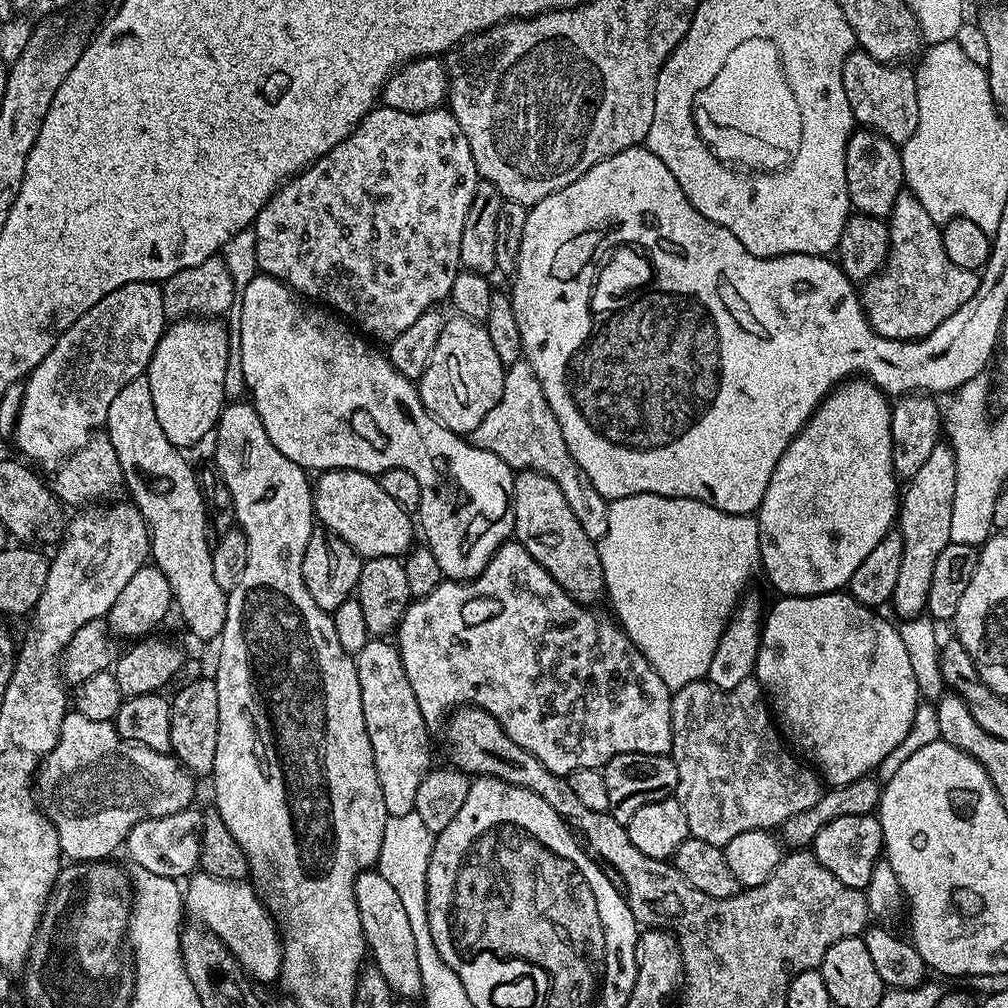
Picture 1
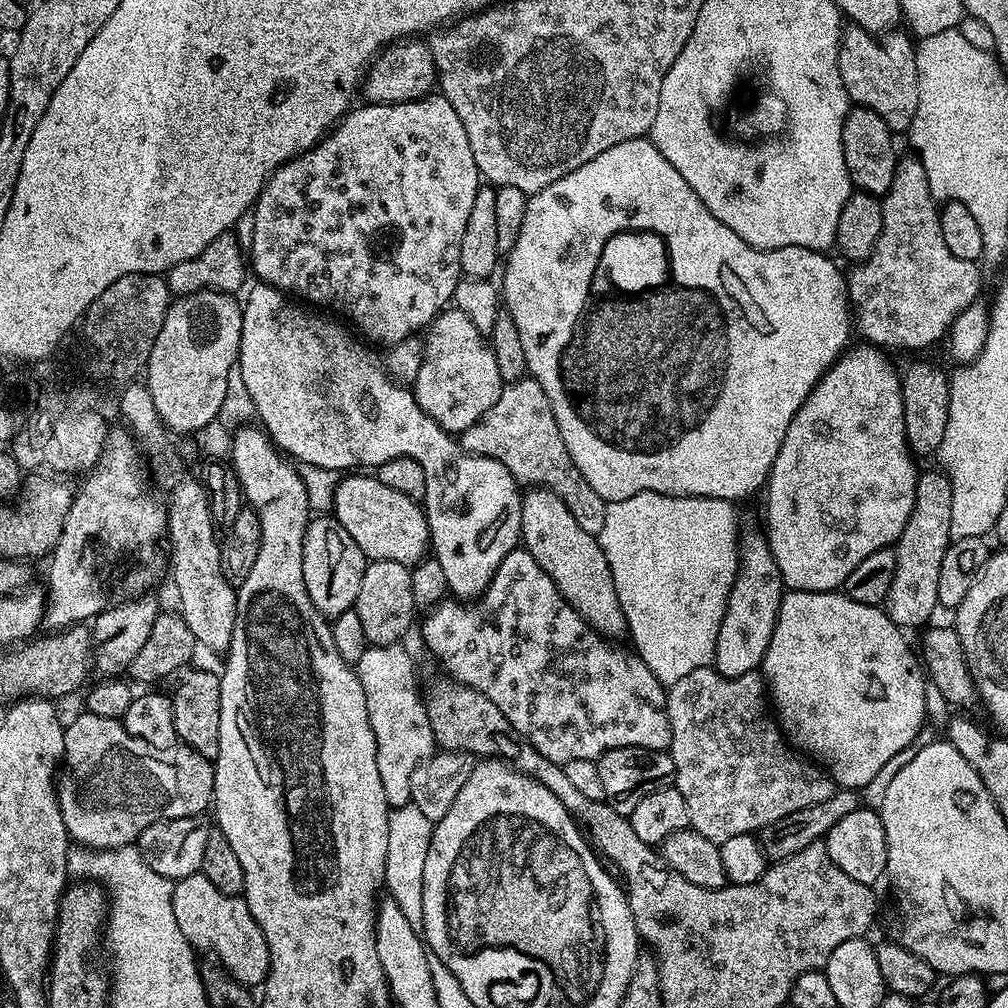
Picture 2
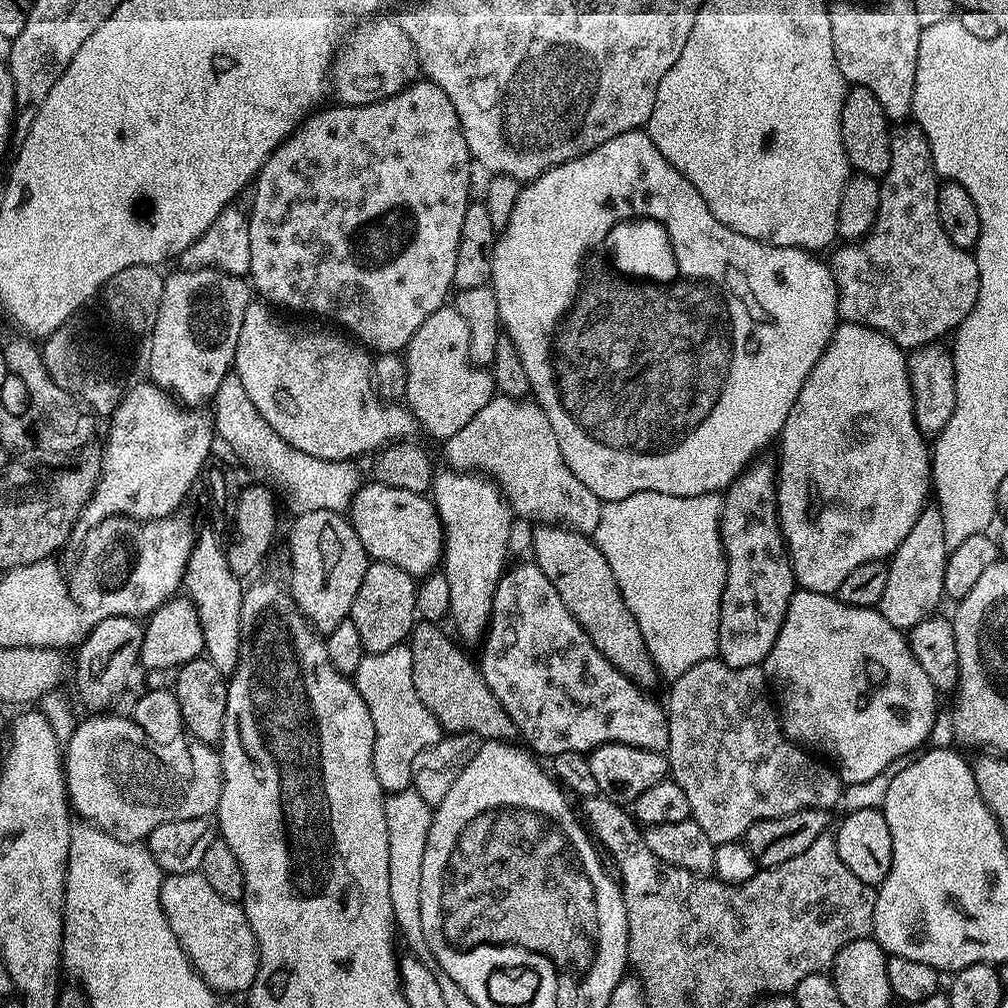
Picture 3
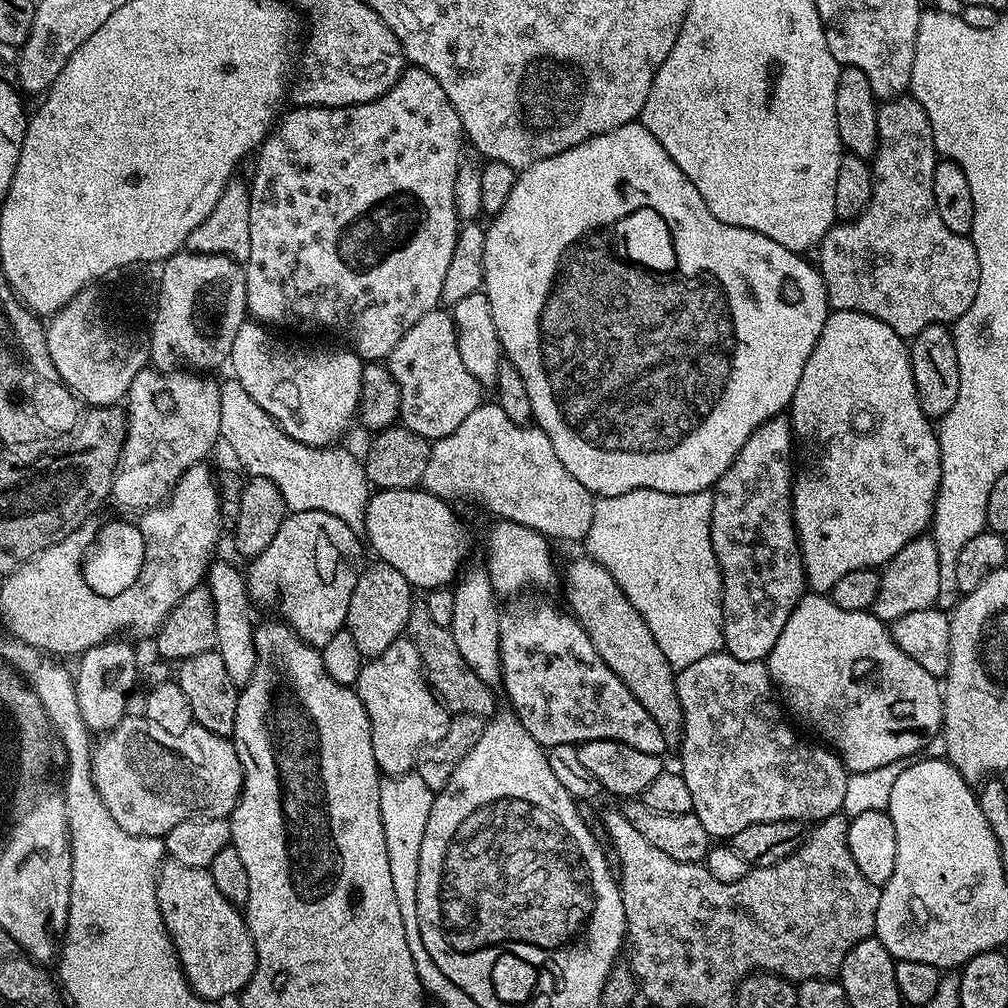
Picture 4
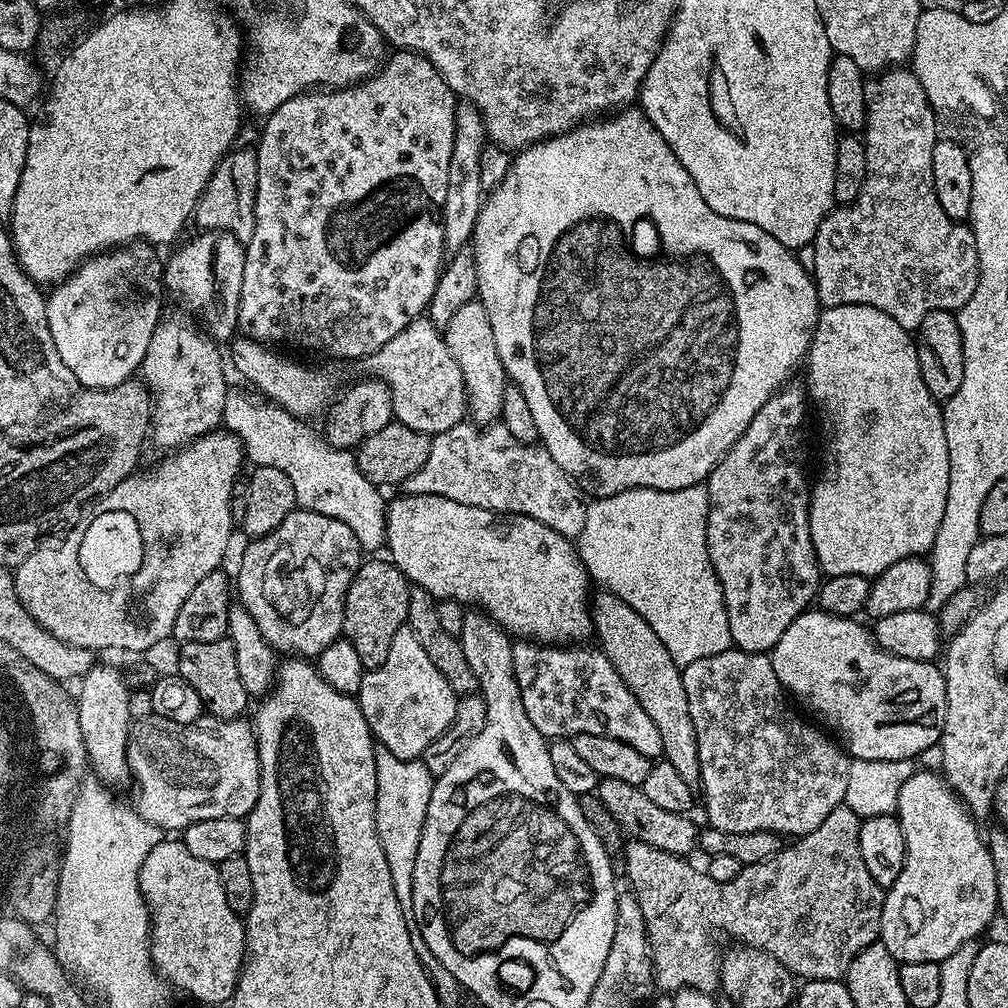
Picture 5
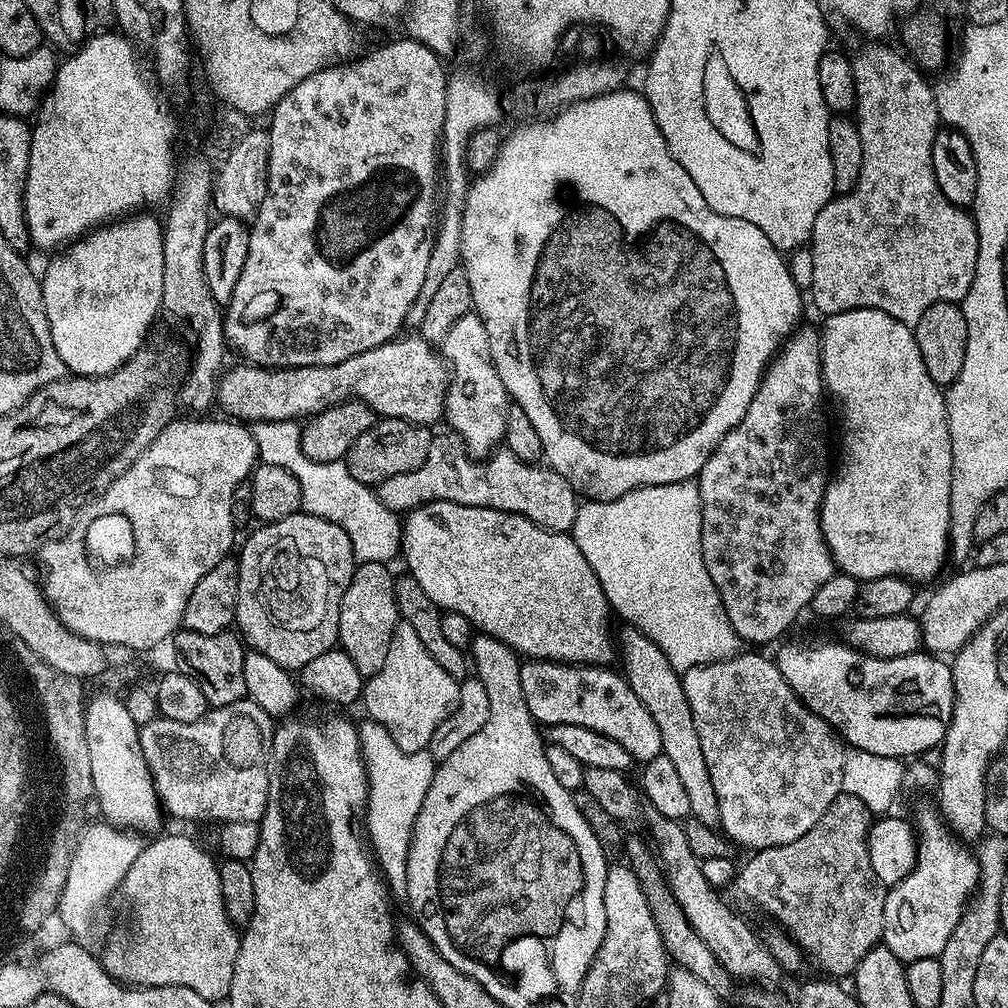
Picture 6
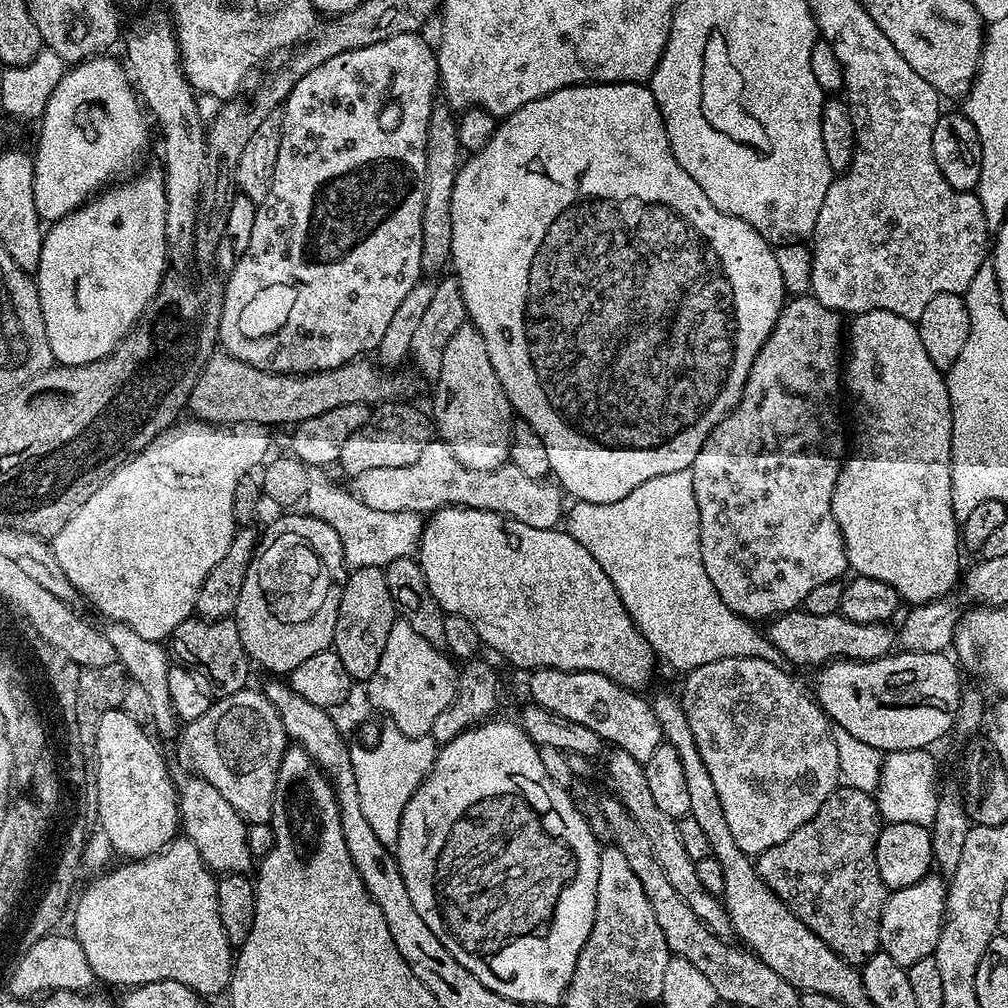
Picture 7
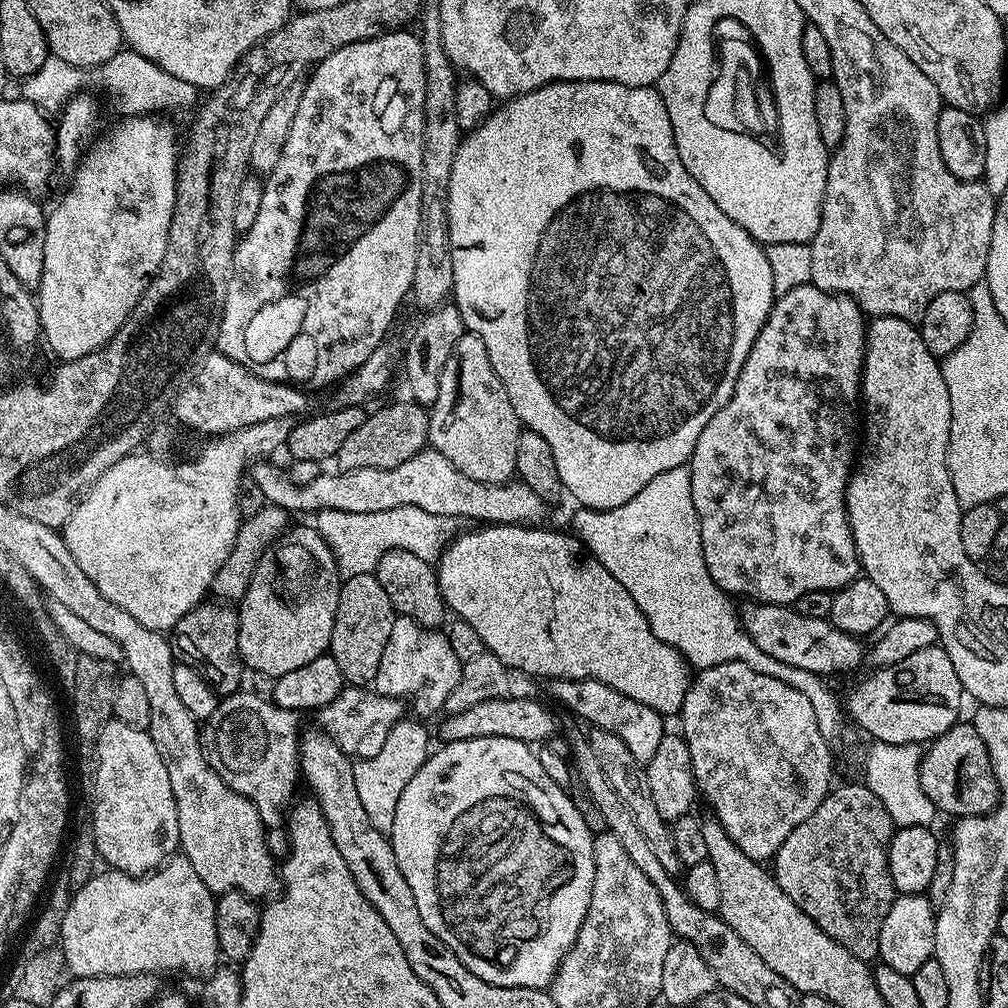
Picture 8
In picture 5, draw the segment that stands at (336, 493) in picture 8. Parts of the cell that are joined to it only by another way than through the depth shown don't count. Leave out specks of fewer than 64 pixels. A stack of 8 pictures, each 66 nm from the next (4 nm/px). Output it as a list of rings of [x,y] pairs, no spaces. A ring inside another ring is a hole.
[[[461,422],[433,436],[426,466],[406,478],[402,488],[409,496],[434,494],[450,498],[450,502],[462,502],[462,506],[529,516],[569,538],[578,538],[582,526],[586,526],[588,504],[580,485],[568,477],[566,470],[539,443],[522,443],[502,422],[483,426]]]

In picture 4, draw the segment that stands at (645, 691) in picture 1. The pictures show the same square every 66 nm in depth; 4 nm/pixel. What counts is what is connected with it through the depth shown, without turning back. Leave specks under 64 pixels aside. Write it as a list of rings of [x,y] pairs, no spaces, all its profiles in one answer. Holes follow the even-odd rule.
[[[534,596],[530,600],[522,600],[514,605],[512,612],[508,612],[508,610],[501,611],[500,678],[502,689],[504,688],[509,702],[512,703],[509,704],[511,711],[516,713],[517,718],[522,722],[522,726],[526,726],[526,730],[530,730],[530,738],[534,738],[534,742],[541,744],[545,750],[563,744],[579,746],[591,740],[617,740],[626,746],[634,746],[634,750],[643,750],[645,754],[663,757],[666,745],[662,738],[662,730],[658,730],[658,722],[654,718],[650,718],[650,714],[642,707],[642,702],[638,702],[638,698],[634,698],[634,694],[630,694],[630,690],[626,690],[624,680],[618,678],[618,674],[614,670],[610,670],[610,666],[606,662],[602,662],[598,650],[594,650],[594,642],[590,638],[586,638],[586,630],[582,630],[582,626],[577,622],[576,617],[566,614],[563,607],[560,608],[555,608],[554,605],[547,604],[546,601],[539,600],[538,597]]]

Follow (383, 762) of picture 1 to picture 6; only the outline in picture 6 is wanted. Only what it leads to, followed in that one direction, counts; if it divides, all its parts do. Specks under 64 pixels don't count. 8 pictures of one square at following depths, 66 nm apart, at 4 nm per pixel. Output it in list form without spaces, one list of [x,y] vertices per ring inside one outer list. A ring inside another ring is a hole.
[[[403,622],[397,624],[394,638],[390,638],[390,650],[386,662],[378,674],[367,677],[362,693],[362,705],[367,719],[378,722],[390,730],[390,738],[407,752],[423,752],[427,749],[434,730],[450,718],[458,706],[460,685],[422,646],[414,626]]]

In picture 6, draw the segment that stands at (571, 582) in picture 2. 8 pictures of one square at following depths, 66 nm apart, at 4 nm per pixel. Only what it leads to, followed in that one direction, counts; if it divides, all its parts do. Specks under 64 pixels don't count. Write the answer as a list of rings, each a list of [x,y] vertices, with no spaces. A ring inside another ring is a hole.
[[[639,630],[619,633],[618,660],[624,663],[622,675],[628,685],[638,694],[638,702],[650,710],[650,718],[656,720],[658,735],[664,743],[663,756],[674,762],[677,773],[682,777],[682,786],[690,798],[692,816],[711,828],[717,827],[720,822],[718,814],[718,794],[714,794],[714,786],[710,782],[710,769],[702,758],[702,742],[694,730],[694,714],[688,712],[686,690],[681,673],[670,666],[666,654],[654,646],[654,642]]]

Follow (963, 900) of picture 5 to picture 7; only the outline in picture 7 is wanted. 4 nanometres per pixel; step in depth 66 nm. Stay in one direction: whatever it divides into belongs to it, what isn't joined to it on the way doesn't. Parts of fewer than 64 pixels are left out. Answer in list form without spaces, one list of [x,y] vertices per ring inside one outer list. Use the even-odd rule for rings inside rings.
[[[936,874],[923,876],[921,880],[914,882],[914,886],[895,889],[884,903],[880,923],[880,948],[903,968],[908,969],[911,964],[918,962],[918,958],[926,958],[936,951],[946,911],[946,884],[939,878],[941,879]]]

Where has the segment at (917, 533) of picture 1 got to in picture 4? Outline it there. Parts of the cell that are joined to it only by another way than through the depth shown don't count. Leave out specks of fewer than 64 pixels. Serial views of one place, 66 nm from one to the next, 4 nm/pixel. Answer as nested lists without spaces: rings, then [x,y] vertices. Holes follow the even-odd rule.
[[[931,535],[917,536],[915,540],[902,546],[902,550],[898,550],[898,554],[894,554],[894,558],[883,565],[878,598],[874,598],[870,611],[882,622],[891,622],[914,610],[936,607],[939,589],[938,550],[934,546]]]

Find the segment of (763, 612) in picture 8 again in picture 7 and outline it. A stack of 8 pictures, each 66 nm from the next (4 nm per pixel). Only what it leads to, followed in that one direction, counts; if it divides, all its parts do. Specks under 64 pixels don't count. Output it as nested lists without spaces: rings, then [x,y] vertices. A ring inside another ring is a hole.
[[[797,610],[783,612],[775,617],[767,625],[766,635],[768,641],[784,655],[789,665],[792,663],[823,666],[834,660],[877,660],[889,655],[897,647],[898,636],[888,627],[887,623],[850,622],[850,618],[839,614],[810,614]]]

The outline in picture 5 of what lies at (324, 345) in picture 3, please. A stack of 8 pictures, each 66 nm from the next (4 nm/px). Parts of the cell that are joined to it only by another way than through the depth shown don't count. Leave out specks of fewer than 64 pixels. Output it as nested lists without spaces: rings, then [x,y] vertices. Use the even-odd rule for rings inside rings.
[[[247,338],[233,339],[230,347],[232,347],[231,367],[233,364],[261,392],[259,395],[265,401],[275,404],[277,408],[285,408],[291,416],[312,418],[308,416],[316,416],[320,411],[323,413],[337,395],[336,380],[330,373],[323,372],[320,368],[307,368],[306,365],[283,356],[288,354],[275,347],[259,344],[258,341]]]

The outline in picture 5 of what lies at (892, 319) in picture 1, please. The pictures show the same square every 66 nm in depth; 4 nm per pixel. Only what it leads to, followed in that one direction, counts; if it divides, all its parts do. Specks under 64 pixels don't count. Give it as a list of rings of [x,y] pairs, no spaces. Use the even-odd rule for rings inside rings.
[[[897,66],[889,71],[873,75],[866,83],[866,122],[862,139],[866,146],[866,182],[862,182],[862,194],[853,204],[841,204],[833,207],[818,226],[818,234],[812,239],[810,253],[810,275],[816,281],[816,293],[824,308],[834,306],[874,306],[874,310],[882,310],[882,314],[890,314],[898,326],[915,330],[920,327],[922,318],[934,310],[955,313],[966,302],[970,302],[970,294],[974,294],[974,286],[978,286],[978,250],[974,242],[974,234],[967,223],[952,220],[946,210],[942,210],[938,202],[938,194],[934,190],[934,146],[938,139],[936,115],[926,98],[926,90],[922,90],[922,82],[910,70]]]

